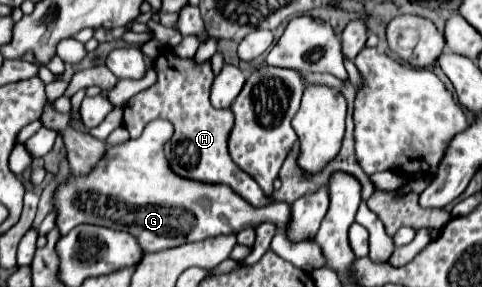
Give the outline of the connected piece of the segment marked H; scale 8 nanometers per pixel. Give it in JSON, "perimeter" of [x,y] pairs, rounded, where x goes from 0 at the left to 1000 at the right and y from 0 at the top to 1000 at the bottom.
{"perimeter":[[[338,167],[317,216],[317,244],[326,251],[326,286],[313,307],[280,328],[259,362],[255,432],[268,453],[272,481],[288,481],[297,446],[313,425],[313,411],[346,411],[363,439],[363,467],[342,509],[342,537],[351,551],[355,585],[371,613],[417,634],[471,641],[517,711],[533,725],[554,718],[562,690],[550,690],[533,634],[525,634],[525,620],[517,620],[517,606],[492,585],[492,571],[475,551],[471,481],[475,453],[483,446],[483,383],[479,376],[450,383],[434,355],[438,279],[446,272],[438,244],[438,209],[405,216],[405,202],[367,195],[359,167]]]}

